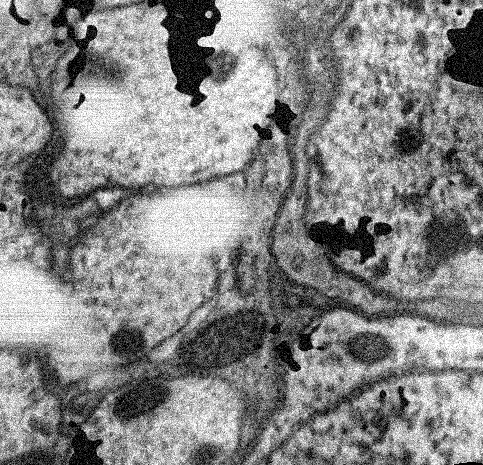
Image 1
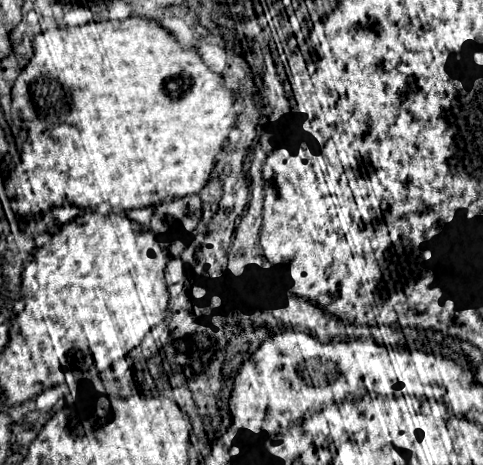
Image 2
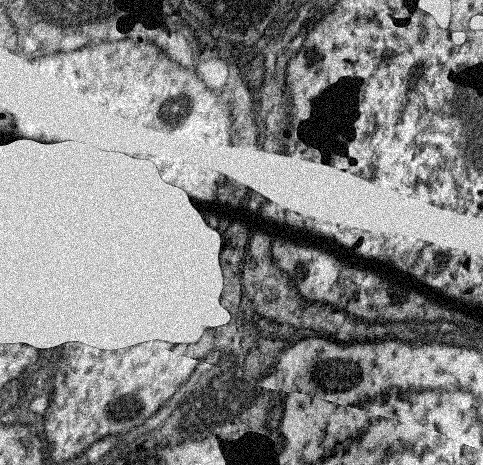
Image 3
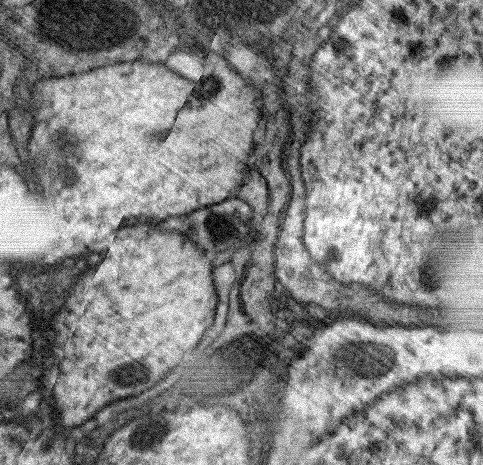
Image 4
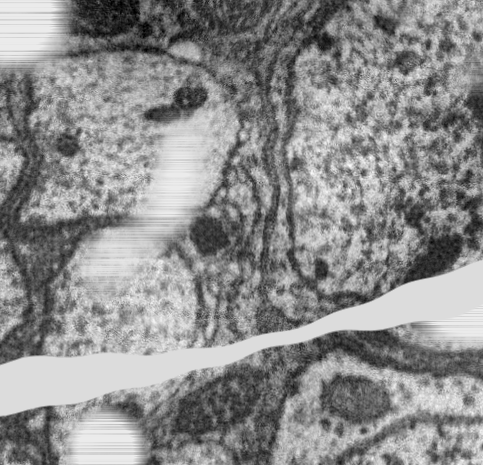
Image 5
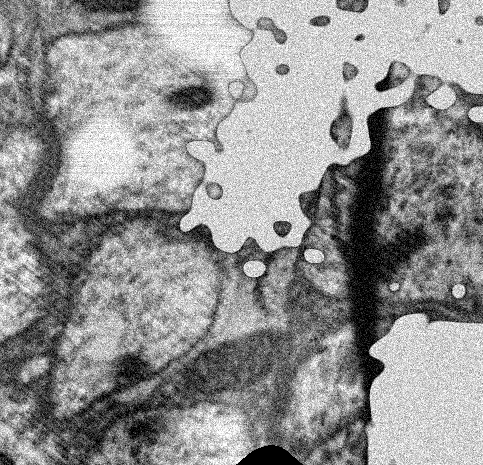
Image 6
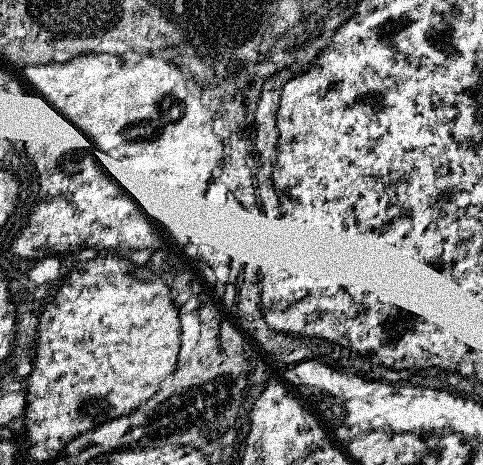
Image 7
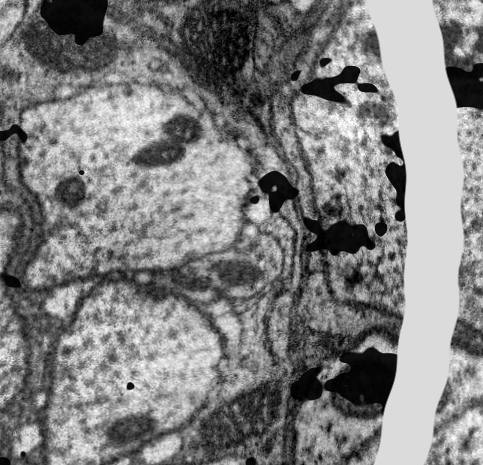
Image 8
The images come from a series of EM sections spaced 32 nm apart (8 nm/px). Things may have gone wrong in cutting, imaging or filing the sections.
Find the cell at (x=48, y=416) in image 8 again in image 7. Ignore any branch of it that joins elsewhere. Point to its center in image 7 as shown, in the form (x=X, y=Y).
(x=108, y=340)

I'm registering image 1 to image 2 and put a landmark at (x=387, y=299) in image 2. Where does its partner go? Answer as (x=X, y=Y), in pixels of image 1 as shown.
(x=433, y=272)

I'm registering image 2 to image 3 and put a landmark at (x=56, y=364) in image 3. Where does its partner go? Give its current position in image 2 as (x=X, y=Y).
(x=10, y=310)

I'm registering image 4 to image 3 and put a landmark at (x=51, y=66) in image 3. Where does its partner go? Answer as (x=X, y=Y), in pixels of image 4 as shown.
(x=66, y=85)

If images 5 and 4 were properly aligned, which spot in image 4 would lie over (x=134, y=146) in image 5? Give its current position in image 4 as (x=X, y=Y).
(x=133, y=173)

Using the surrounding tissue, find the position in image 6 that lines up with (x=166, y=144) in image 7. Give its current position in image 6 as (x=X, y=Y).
(x=215, y=109)

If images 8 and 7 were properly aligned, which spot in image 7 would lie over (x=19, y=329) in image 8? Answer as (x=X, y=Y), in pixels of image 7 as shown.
(x=0, y=297)

